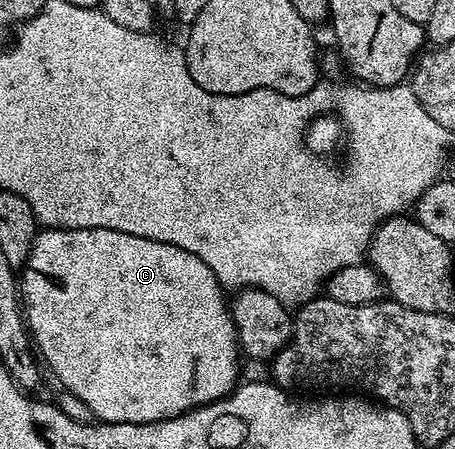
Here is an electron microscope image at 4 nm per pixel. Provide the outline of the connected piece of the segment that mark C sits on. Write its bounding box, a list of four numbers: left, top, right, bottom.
[18,227,241,423]

